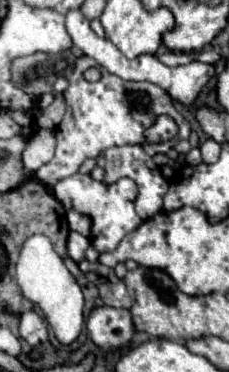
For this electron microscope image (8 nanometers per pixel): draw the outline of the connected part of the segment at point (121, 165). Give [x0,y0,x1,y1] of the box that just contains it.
[98,145,168,219]

